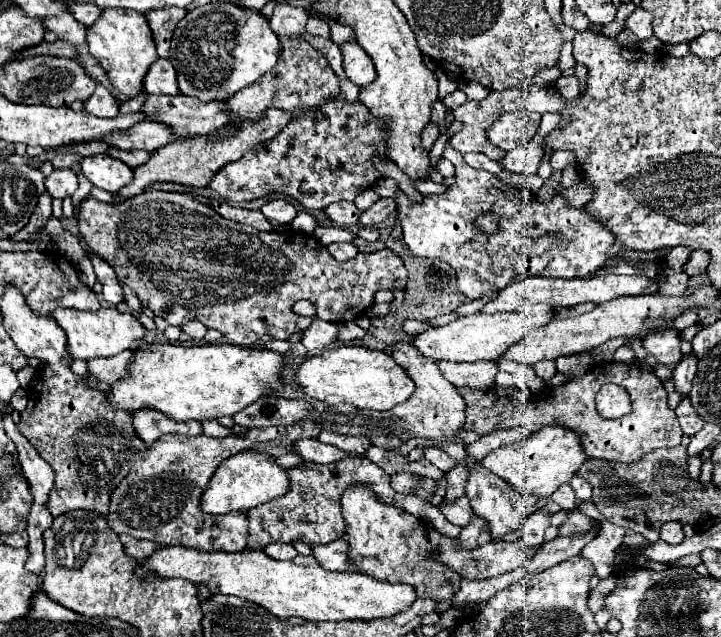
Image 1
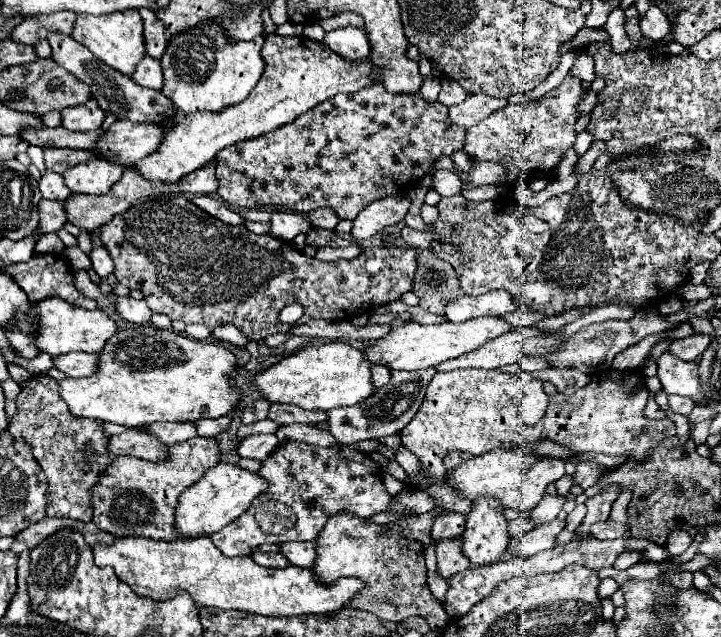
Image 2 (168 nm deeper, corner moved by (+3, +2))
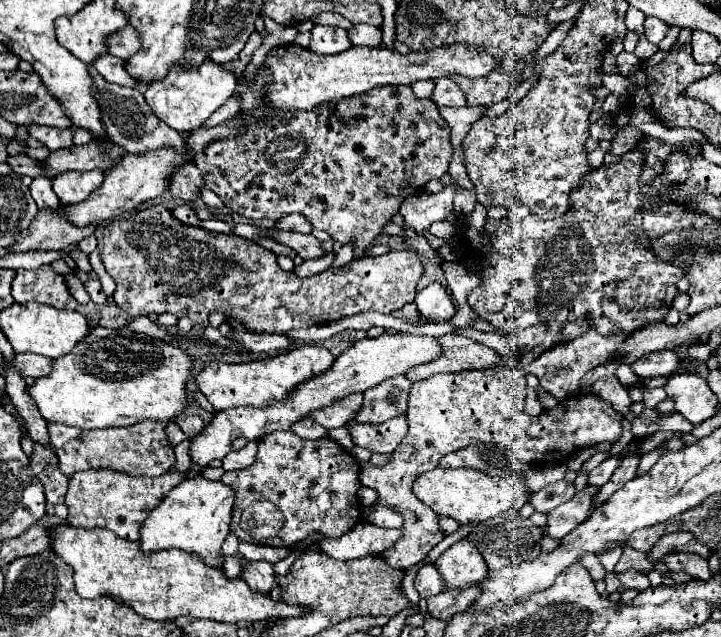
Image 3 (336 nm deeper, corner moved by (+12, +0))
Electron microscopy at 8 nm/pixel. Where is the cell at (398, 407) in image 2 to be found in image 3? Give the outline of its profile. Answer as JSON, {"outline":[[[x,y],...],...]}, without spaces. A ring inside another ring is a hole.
{"outline":[[[398,375],[364,391],[364,405],[358,417],[350,425],[354,423],[378,425],[396,415],[406,415],[406,401],[410,387],[412,381],[408,381],[404,375]]]}

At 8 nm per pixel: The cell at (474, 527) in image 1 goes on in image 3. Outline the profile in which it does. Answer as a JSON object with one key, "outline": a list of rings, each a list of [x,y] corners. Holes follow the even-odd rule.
{"outline":[[[430,563],[430,565],[424,565],[416,577],[414,577],[414,587],[416,591],[420,593],[422,599],[428,599],[432,595],[438,595],[442,589],[444,589],[444,583],[440,583],[440,573],[436,571],[436,567]]]}

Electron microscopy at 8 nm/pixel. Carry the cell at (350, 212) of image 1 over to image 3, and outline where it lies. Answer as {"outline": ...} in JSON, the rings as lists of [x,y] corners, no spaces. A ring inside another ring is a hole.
{"outline":[[[292,213],[292,215],[284,217],[284,219],[280,219],[274,227],[284,229],[284,231],[298,231],[298,233],[310,233],[312,231],[312,225],[300,213]]]}

